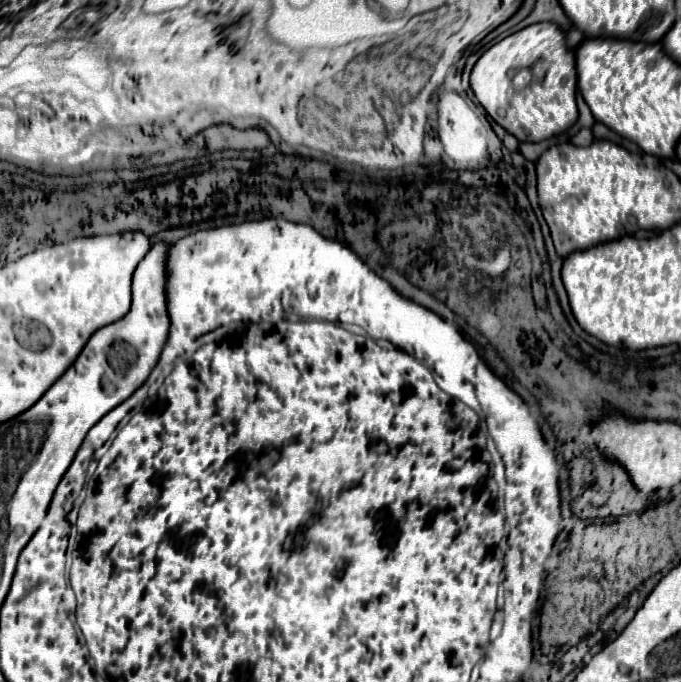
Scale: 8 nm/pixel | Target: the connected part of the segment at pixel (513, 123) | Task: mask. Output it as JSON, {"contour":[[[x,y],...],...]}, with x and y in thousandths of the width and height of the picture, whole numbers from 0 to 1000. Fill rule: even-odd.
{"contour":[[[794,32],[774,38],[727,67],[721,67],[698,94],[692,106],[692,129],[700,150],[715,161],[715,167],[753,196],[762,208],[794,208],[815,196],[836,191],[847,179],[847,109],[844,109],[844,79],[830,65],[830,47],[812,32]]]}

